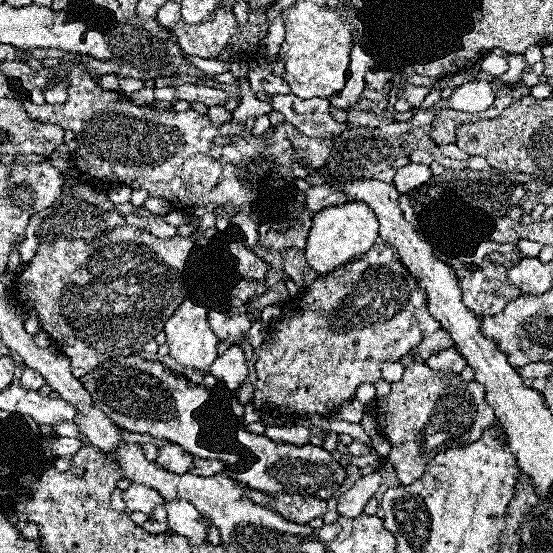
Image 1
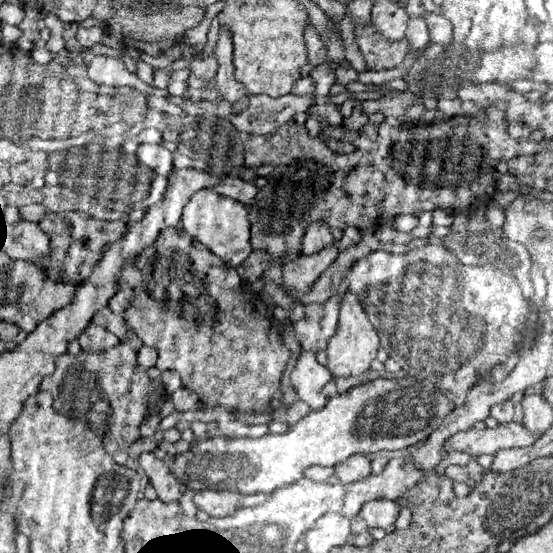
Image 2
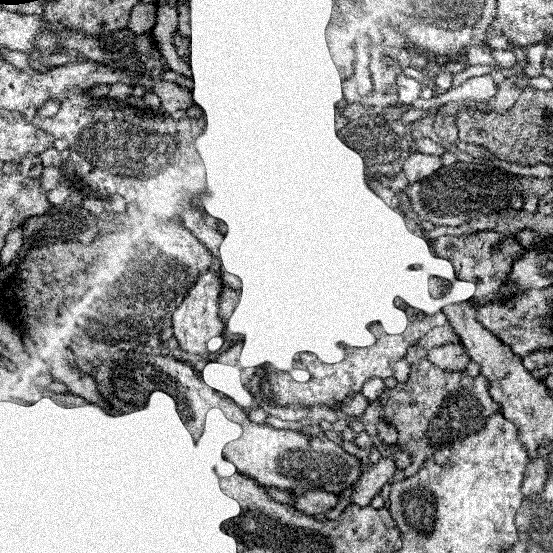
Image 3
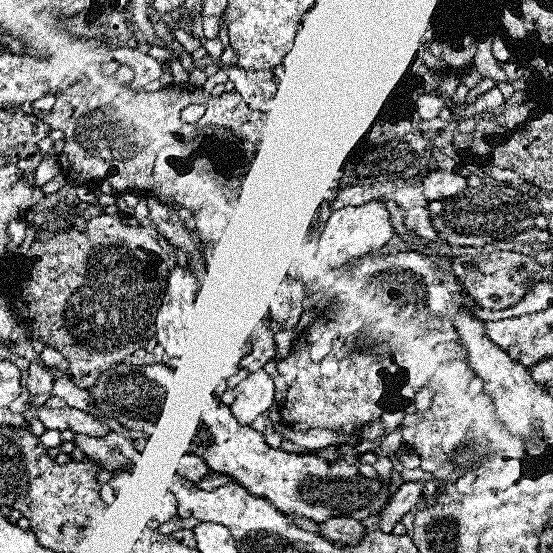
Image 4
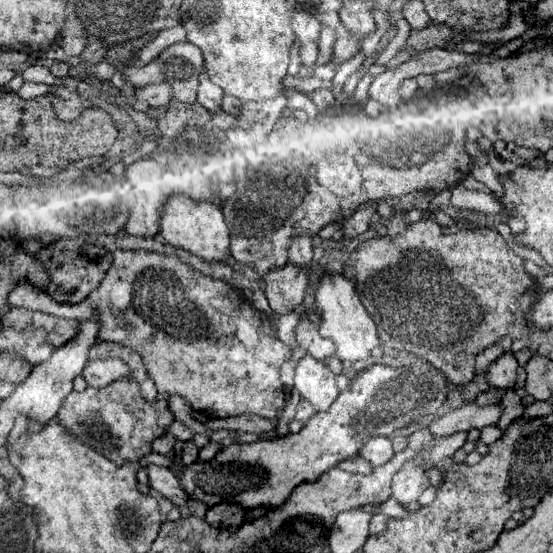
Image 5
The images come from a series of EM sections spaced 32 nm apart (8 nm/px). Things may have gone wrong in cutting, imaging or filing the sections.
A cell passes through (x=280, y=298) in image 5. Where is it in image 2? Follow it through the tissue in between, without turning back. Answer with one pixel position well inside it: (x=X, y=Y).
(x=297, y=274)

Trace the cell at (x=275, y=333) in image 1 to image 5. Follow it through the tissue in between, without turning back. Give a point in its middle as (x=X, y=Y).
(x=197, y=338)

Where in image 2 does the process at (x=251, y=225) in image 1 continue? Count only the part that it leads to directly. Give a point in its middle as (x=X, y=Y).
(x=318, y=235)

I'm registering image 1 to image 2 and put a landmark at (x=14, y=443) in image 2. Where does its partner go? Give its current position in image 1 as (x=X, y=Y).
(x=512, y=478)

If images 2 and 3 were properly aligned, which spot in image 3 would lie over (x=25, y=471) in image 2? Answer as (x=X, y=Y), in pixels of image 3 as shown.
(x=504, y=496)

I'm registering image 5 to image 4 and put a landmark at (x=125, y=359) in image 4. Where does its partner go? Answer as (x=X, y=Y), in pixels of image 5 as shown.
(x=414, y=357)

